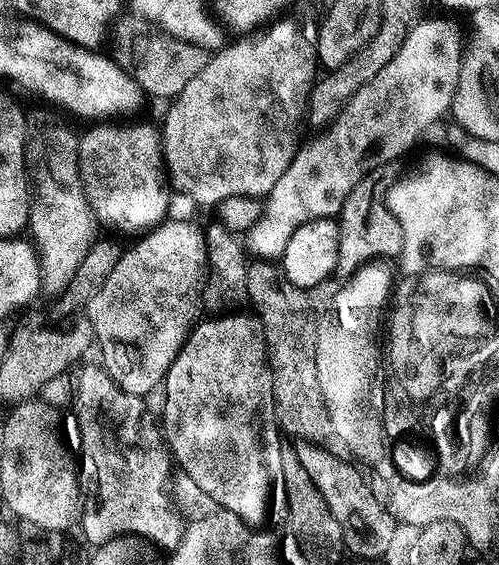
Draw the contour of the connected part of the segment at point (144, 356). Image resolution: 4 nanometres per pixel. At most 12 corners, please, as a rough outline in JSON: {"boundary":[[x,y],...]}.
{"boundary":[[184,218],[121,253],[88,301],[121,390],[163,383],[202,306]]}

